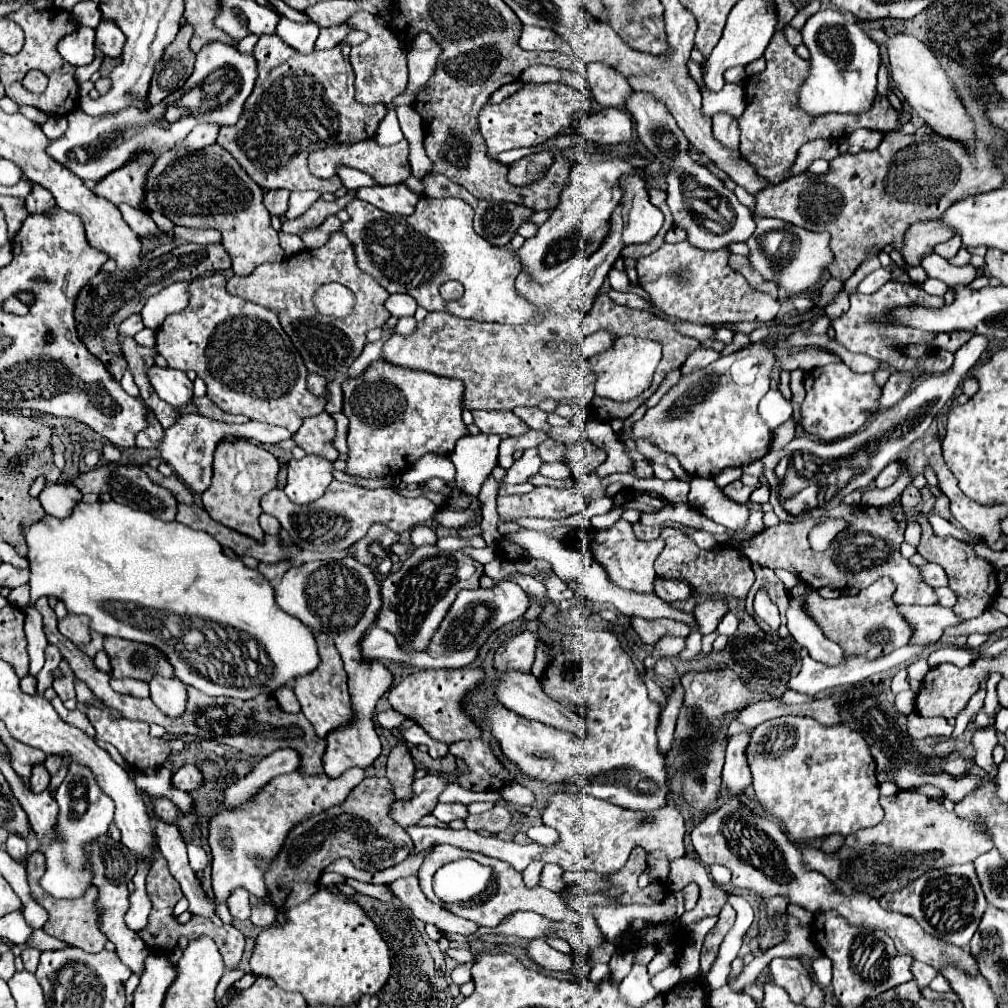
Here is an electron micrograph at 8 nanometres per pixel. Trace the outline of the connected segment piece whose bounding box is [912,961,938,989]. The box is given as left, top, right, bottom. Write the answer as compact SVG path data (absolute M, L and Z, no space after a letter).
M914 961L914 963L912 963L912 975L914 975L914 979L918 981L918 987L922 989L922 987L926 987L938 973L934 973L934 969L930 969L930 965Z

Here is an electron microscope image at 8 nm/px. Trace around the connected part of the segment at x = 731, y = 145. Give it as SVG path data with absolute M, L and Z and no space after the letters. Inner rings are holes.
M724 113L714 115L714 119L712 119L712 135L714 135L716 141L720 141L730 151L736 151L740 147L738 125L736 125L736 119L730 117L730 115L724 115Z

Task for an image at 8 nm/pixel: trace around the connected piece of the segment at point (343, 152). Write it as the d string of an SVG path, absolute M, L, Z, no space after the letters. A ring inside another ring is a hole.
M366 139L366 141L358 141L358 143L338 143L338 145L330 145L320 151L310 153L308 169L310 169L310 173L314 173L314 177L332 177L336 165L348 165L348 167L368 173L380 185L392 185L392 183L404 183L412 175L408 153L410 153L410 147L408 147L406 139L402 139L400 143L390 145L390 147L380 147L380 145L376 145L374 139Z

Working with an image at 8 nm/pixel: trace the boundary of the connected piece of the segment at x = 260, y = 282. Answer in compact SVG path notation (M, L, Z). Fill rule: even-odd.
M332 233L326 245L318 249L304 249L292 257L282 259L280 263L262 263L248 277L228 279L226 291L230 295L272 309L278 315L282 329L302 355L308 371L324 375L328 379L342 377L348 365L354 363L354 359L362 353L366 345L366 333L374 327L384 325L384 321L390 317L382 309L382 301L386 301L388 293L370 275L358 269L354 261L354 249L350 249L350 243L346 237L342 237L342 233ZM328 281L348 283L348 289L356 297L352 313L344 319L322 317L312 307L314 291Z

